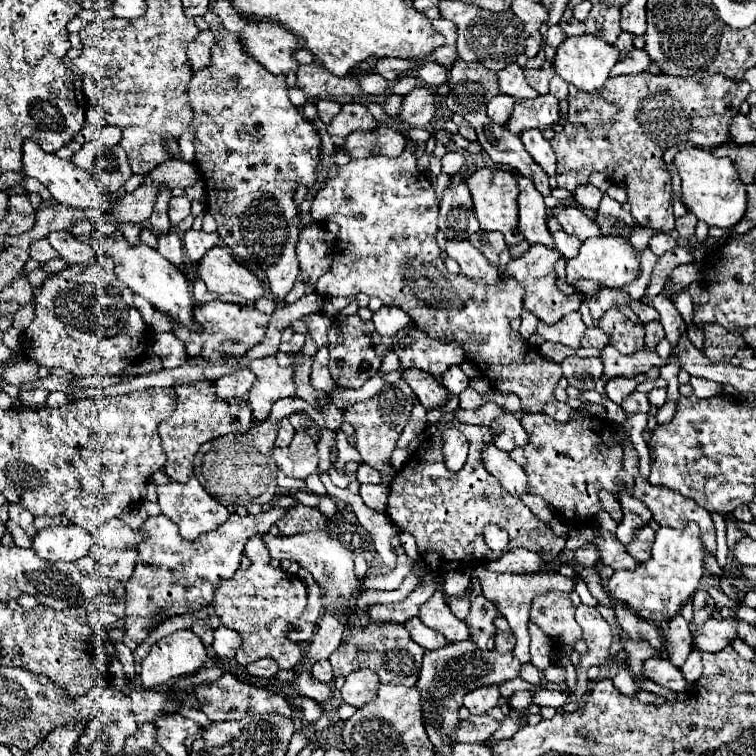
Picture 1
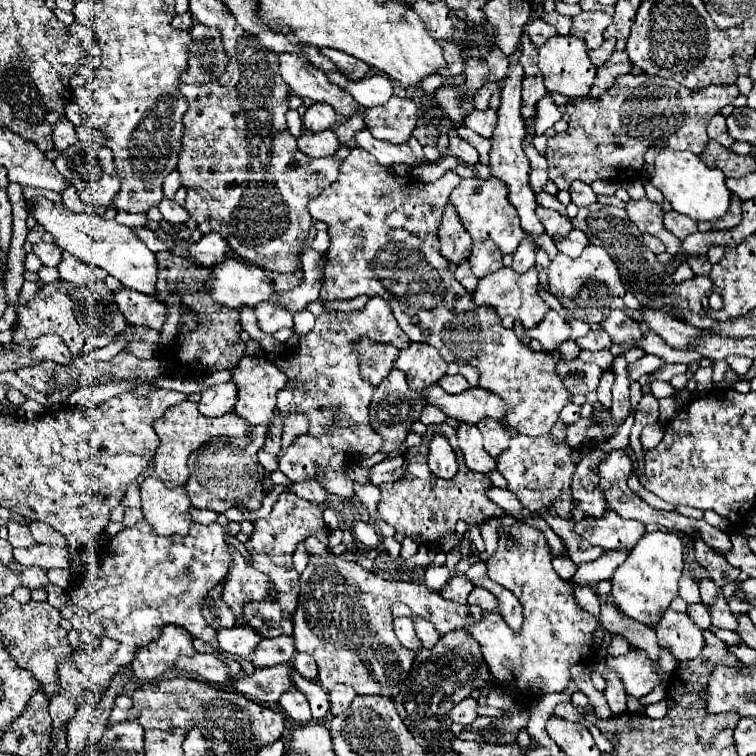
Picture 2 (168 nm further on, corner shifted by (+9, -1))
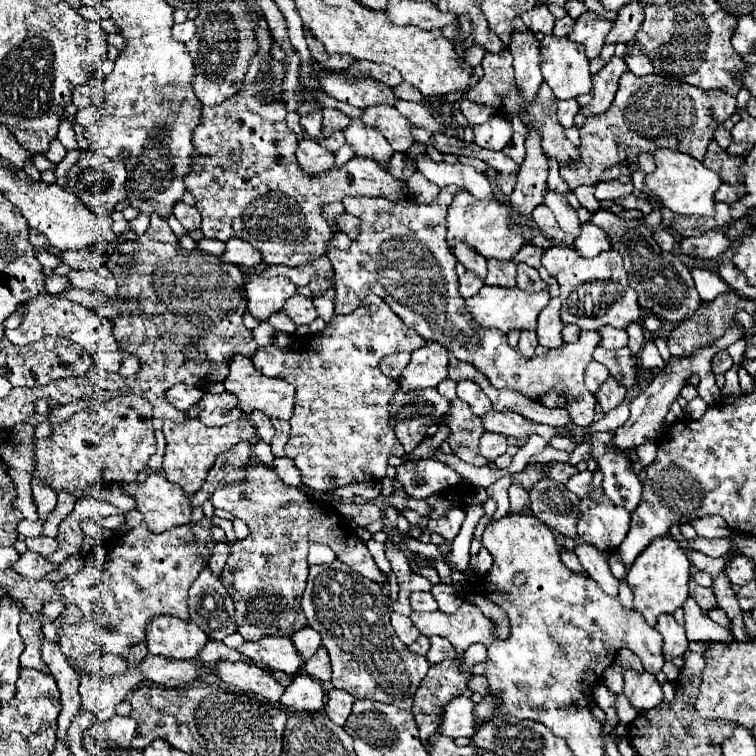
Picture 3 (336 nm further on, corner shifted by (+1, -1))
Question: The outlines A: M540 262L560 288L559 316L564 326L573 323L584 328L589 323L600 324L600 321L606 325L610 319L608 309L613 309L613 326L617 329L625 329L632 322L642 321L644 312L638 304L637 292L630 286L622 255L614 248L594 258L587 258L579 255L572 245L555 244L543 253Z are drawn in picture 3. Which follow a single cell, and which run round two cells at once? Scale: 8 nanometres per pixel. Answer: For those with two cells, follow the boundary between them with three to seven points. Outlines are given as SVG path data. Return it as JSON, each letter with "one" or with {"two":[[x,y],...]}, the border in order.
{"A":"one"}

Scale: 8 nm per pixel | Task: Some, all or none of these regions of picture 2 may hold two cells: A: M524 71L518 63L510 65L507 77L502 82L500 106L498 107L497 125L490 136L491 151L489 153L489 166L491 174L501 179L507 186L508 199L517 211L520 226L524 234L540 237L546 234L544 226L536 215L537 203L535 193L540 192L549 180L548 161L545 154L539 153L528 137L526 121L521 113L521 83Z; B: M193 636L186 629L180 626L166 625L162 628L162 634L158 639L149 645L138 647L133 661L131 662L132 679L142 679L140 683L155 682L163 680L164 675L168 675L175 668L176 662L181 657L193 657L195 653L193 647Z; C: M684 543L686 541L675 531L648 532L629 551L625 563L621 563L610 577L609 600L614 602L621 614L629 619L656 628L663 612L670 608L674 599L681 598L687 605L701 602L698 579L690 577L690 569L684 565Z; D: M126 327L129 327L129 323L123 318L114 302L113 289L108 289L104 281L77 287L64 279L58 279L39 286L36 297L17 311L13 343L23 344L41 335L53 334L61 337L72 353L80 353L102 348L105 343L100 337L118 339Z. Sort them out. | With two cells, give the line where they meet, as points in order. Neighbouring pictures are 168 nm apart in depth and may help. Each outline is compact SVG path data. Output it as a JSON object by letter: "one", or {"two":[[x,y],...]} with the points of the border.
{"A":{"two":[[527,137],[525,136],[521,140],[521,147],[530,163],[528,181],[534,193]]},"B":"one","C":{"two":[[687,568],[678,580],[679,597]]},"D":"one"}

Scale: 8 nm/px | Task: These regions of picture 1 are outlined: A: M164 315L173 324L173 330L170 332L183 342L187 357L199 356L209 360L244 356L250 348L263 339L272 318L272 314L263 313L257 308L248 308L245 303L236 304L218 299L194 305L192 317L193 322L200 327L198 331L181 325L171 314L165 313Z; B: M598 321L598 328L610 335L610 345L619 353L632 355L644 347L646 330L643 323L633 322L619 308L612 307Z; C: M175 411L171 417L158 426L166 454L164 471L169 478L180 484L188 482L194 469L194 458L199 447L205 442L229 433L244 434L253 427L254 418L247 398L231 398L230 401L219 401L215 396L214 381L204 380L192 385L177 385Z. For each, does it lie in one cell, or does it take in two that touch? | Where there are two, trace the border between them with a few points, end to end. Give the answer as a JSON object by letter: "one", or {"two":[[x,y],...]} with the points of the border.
{"A":"one","B":"one","C":"one"}

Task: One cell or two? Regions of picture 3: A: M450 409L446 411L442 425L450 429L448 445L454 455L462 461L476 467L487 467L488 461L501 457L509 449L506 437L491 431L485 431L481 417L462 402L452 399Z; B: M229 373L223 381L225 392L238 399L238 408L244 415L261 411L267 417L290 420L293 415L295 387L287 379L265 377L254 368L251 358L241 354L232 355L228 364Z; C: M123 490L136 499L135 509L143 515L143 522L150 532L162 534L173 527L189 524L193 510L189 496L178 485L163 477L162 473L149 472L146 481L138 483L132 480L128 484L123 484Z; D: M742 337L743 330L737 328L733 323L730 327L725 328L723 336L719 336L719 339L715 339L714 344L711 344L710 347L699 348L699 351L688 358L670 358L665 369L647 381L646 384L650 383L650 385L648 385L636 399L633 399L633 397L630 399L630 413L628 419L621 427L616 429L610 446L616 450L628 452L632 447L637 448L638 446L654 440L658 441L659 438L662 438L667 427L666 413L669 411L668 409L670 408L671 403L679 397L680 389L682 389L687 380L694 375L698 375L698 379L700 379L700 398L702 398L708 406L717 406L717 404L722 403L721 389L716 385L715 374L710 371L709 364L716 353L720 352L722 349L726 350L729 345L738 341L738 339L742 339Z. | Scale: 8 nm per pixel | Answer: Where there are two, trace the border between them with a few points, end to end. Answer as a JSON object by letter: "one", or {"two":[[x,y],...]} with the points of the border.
{"A":{"two":[[484,429],[479,438],[478,446],[480,453],[488,460]]},"B":"one","C":"one","D":"one"}

